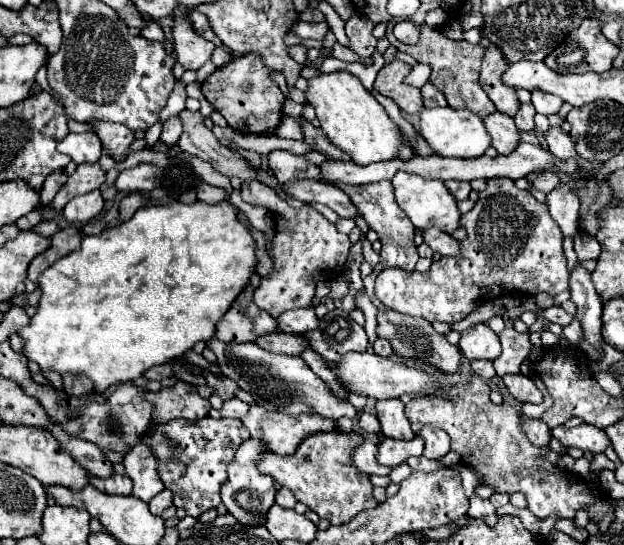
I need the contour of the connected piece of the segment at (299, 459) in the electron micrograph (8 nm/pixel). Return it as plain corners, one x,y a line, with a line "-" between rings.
325,431
313,433
305,437
293,455
279,455
273,451
261,453
257,461
257,469
263,475
273,477
279,485
291,489
297,501
305,503
313,509
321,519
329,519
331,525
343,525
351,521
363,509
371,509
377,505
373,499
373,485
365,473
359,473
351,465
353,449
363,441
363,437
355,431

